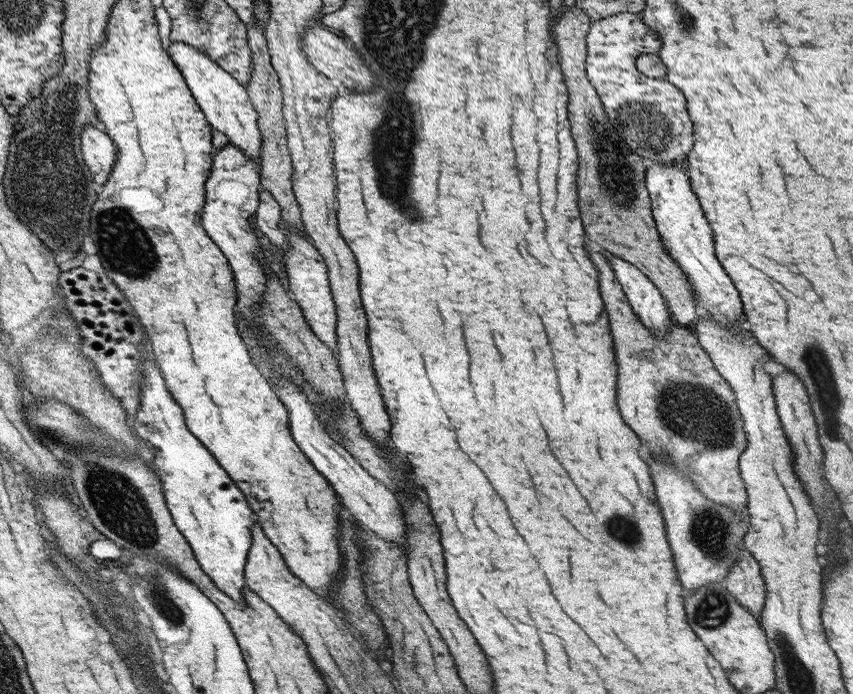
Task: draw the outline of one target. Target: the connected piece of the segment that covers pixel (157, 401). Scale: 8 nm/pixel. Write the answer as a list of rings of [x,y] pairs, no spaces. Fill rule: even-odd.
[[[145,335],[145,340],[137,348],[141,353],[139,364],[137,364],[139,371],[141,371],[141,380],[139,380],[140,408],[137,410],[131,425],[135,428],[137,435],[155,451],[153,466],[160,482],[165,506],[177,531],[184,536],[190,546],[197,564],[223,594],[227,594],[239,606],[247,606],[245,597],[241,593],[244,584],[243,568],[249,545],[251,545],[250,527],[255,522],[256,517],[249,508],[248,502],[245,501],[243,493],[235,486],[231,477],[221,469],[221,466],[206,450],[203,443],[187,431],[181,408],[173,401],[172,396],[166,390],[156,363],[149,360],[151,351],[149,342]]]

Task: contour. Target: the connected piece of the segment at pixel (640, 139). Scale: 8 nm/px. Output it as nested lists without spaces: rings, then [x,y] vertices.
[[[619,12],[592,22],[585,41],[585,75],[593,85],[615,134],[647,163],[657,161],[685,165],[692,146],[692,122],[683,94],[664,77],[649,78],[635,68],[637,55],[657,54],[659,51],[661,42],[657,34],[643,24],[640,14]]]

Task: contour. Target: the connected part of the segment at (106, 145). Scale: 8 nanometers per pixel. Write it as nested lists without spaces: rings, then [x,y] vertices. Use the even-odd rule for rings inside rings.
[[[85,126],[79,132],[80,151],[92,181],[103,187],[117,158],[115,143],[100,127]]]

